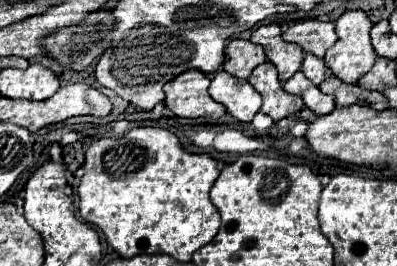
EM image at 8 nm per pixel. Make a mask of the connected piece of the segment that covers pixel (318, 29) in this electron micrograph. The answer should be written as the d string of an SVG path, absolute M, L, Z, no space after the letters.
M303 20L295 22L293 26L283 32L285 42L299 44L305 52L315 54L317 58L323 58L327 48L335 44L335 24L333 22L321 22L321 20Z

